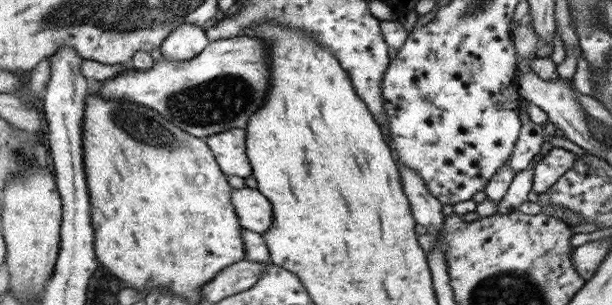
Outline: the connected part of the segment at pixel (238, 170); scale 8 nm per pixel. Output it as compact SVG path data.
M232 128L201 137L225 176L234 175L244 180L251 175L251 167L245 154L246 133L242 128Z

